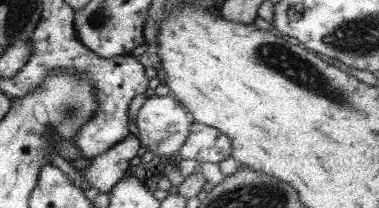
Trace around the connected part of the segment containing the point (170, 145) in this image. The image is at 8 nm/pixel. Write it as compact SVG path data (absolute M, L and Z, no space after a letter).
M170 94L165 96L152 95L146 98L145 103L139 109L137 119L134 120L138 127L141 144L146 146L147 151L153 156L166 156L176 159L177 152L182 148L190 134L190 126L193 123L193 116Z

